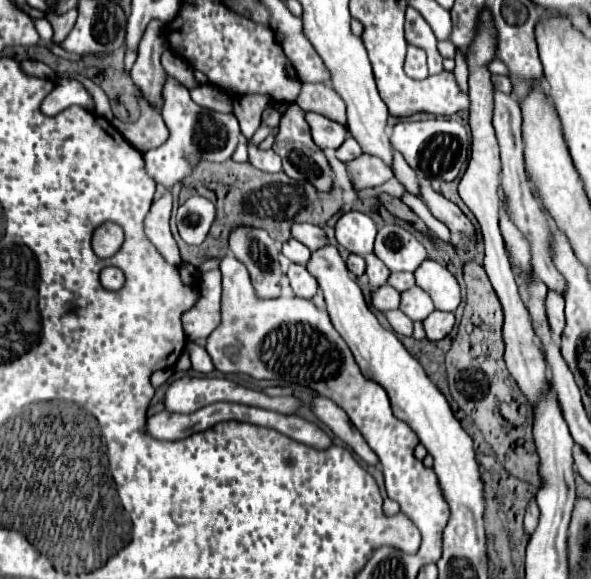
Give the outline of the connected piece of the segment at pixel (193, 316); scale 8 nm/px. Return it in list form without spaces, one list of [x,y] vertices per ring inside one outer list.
[[[200,280],[200,284],[202,284],[200,302],[196,302],[196,306],[190,308],[182,316],[184,330],[190,340],[208,338],[220,322],[220,296],[218,294],[204,294],[204,280]]]

